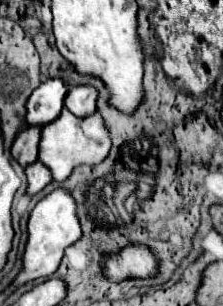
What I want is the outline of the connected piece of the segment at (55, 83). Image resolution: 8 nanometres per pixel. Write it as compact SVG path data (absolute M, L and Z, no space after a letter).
M50 79L42 83L26 101L26 125L44 127L58 119L66 93L68 89L62 79Z

